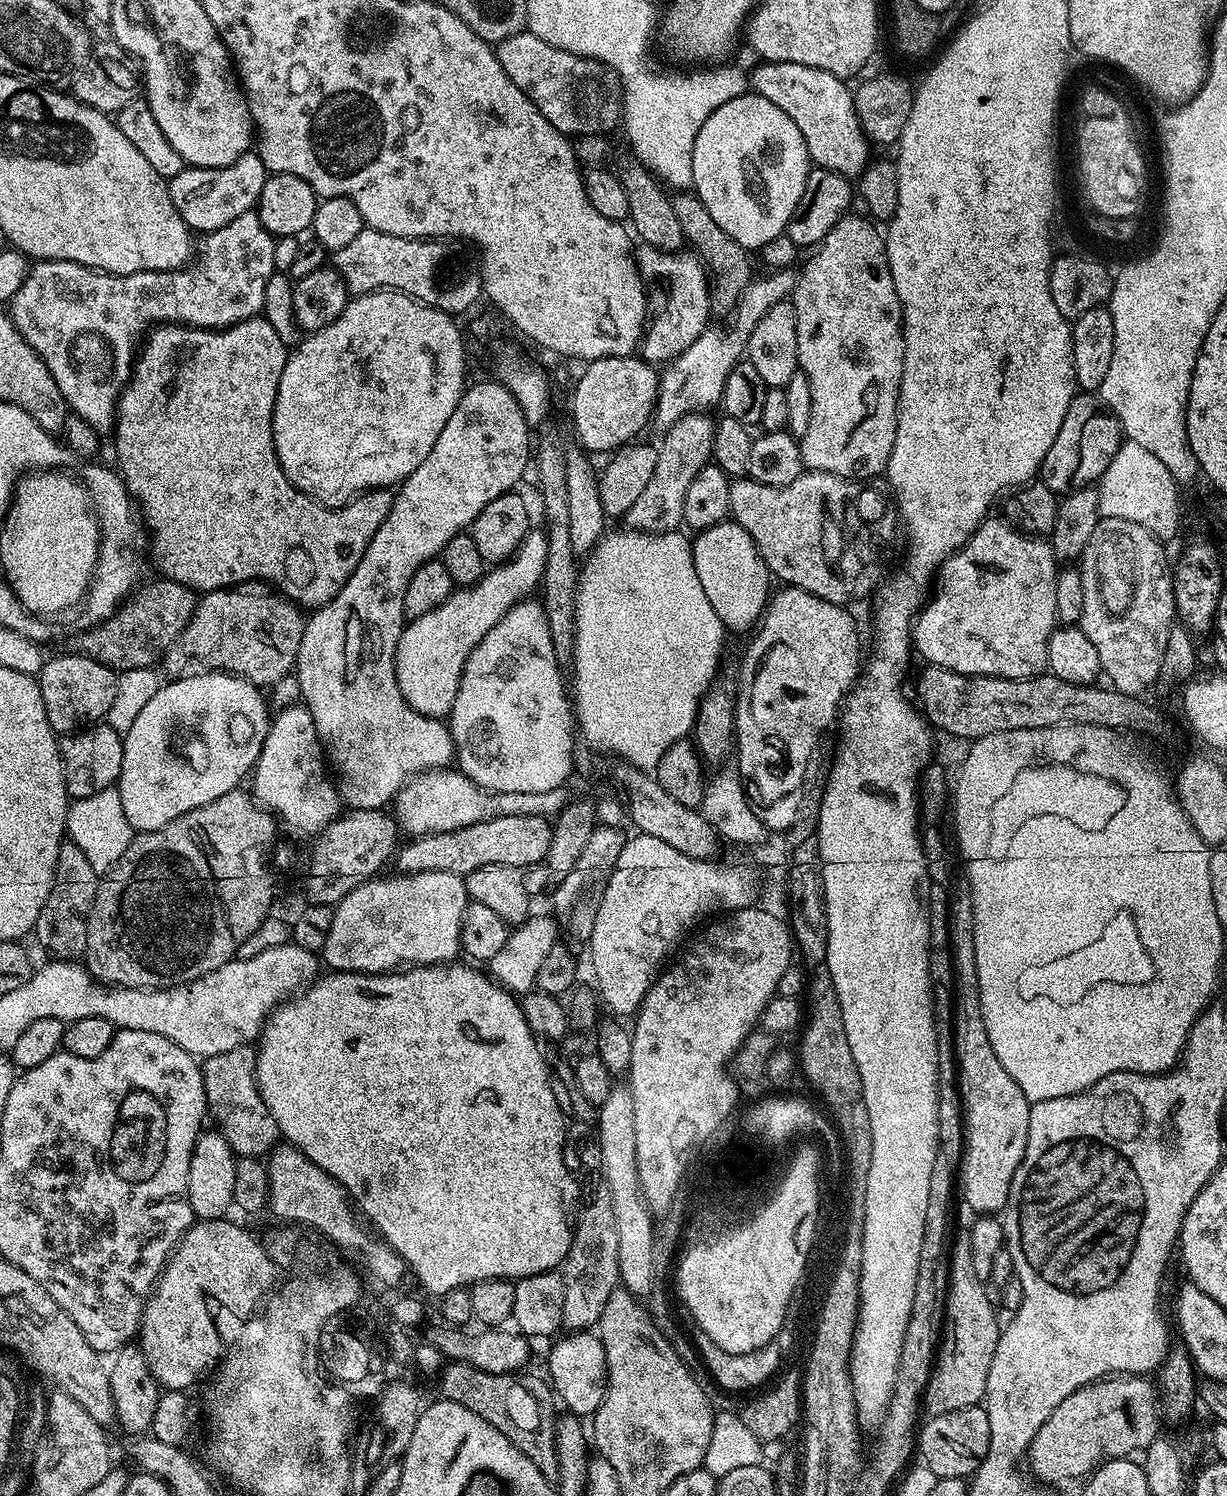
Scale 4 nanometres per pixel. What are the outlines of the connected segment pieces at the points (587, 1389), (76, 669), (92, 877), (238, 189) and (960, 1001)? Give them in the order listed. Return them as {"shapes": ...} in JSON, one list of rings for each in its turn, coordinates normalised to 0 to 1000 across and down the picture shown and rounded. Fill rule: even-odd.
{"shapes":[[[[482,889],[460,892],[456,894],[457,896],[447,904],[447,917],[450,919],[449,927],[456,938],[460,938],[463,941],[460,942],[465,946],[470,948],[482,948],[485,947],[491,937],[492,926],[496,924],[494,902],[491,902],[488,892]]],[[[68,437],[46,439],[39,441],[31,449],[31,457],[34,461],[34,469],[37,472],[37,480],[47,491],[64,489],[67,487],[81,484],[93,472],[93,464],[96,464],[95,450],[77,440]]],[[[53,563],[49,565],[47,579],[44,579],[44,592],[41,592],[41,600],[37,600],[37,606],[34,606],[28,621],[28,626],[40,636],[40,640],[61,642],[68,639],[70,619],[81,589],[82,586],[73,576],[70,576],[70,571],[67,571],[62,564]]],[[[204,100],[194,106],[192,110],[186,112],[151,112],[149,115],[137,120],[139,135],[142,135],[157,156],[165,156],[181,154],[184,148],[191,148],[196,143],[206,141],[212,134],[214,124],[218,121],[220,116],[216,112],[214,106]]],[[[786,598],[782,602],[777,604],[774,608],[774,638],[778,645],[778,676],[776,677],[776,697],[779,704],[779,716],[782,737],[786,739],[786,755],[787,761],[784,771],[784,777],[781,781],[781,791],[786,793],[786,802],[795,809],[795,811],[815,811],[822,805],[823,793],[826,782],[836,771],[836,761],[839,753],[841,738],[833,731],[830,723],[820,718],[820,713],[813,710],[810,699],[804,691],[804,683],[800,683],[799,674],[799,662],[795,650],[795,638],[794,638],[794,608],[791,598]]]]}

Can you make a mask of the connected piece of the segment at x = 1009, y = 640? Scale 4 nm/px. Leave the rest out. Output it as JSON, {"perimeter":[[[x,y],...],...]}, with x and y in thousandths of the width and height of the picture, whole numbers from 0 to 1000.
{"perimeter":[[[803,347],[802,350],[796,353],[795,356],[777,372],[771,373],[771,376],[766,378],[764,384],[761,388],[761,392],[743,416],[743,432],[746,438],[751,439],[753,443],[757,445],[779,449],[782,451],[808,452],[810,454],[839,454],[841,452],[847,452],[853,447],[852,432],[856,429],[856,424],[862,419],[861,406],[859,405],[859,392],[861,391],[862,375],[857,369],[857,364],[853,360],[830,355],[817,347],[808,347]]]}

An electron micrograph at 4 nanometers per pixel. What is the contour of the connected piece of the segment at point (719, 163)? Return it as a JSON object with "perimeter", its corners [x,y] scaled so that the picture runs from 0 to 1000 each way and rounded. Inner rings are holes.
{"perimeter":[[[607,63],[595,66],[595,68],[585,71],[585,74],[582,74],[579,79],[572,82],[569,92],[566,92],[564,108],[566,131],[574,136],[575,140],[579,140],[579,146],[582,146],[582,148],[585,148],[585,151],[588,151],[588,154],[598,159],[598,162],[610,167],[619,167],[628,162],[628,159],[640,157],[647,143],[647,138],[650,138],[650,132],[654,132],[654,127],[657,127],[660,108],[657,95],[650,84],[647,84],[647,82],[644,82],[644,79],[641,79],[641,76],[637,76],[631,68],[623,64]]]}

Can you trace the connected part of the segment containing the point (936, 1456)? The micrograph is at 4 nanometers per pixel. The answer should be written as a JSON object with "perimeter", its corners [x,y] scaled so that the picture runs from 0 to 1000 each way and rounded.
{"perimeter":[[[800,939],[775,943],[757,947],[749,954],[747,962],[747,971],[751,977],[760,983],[764,989],[781,987],[786,989],[795,984],[796,980],[806,971],[807,949],[806,945]]]}

